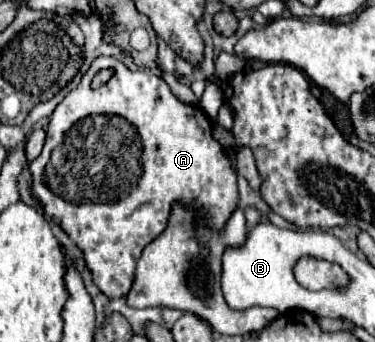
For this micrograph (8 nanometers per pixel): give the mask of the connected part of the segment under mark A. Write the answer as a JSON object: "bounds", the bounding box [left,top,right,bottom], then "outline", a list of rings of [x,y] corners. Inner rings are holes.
{"bounds":[30,57,238,299],"outline":[[[98,57],[80,85],[54,109],[46,131],[46,145],[30,163],[30,173],[36,205],[80,247],[94,283],[110,299],[124,297],[130,285],[134,285],[134,265],[142,249],[166,229],[174,201],[178,205],[190,205],[198,213],[198,225],[214,225],[214,229],[222,229],[230,213],[238,209],[236,173],[222,145],[212,137],[210,117],[200,107],[182,103],[162,77],[146,71],[130,71],[114,57]],[[102,69],[114,69],[114,75],[108,83],[92,89],[90,83]],[[208,197],[210,207],[196,207]]]}

